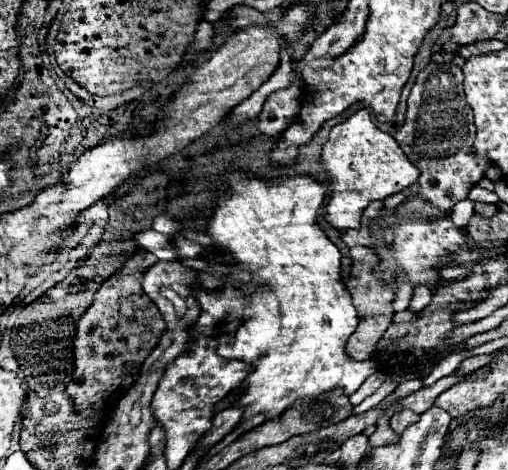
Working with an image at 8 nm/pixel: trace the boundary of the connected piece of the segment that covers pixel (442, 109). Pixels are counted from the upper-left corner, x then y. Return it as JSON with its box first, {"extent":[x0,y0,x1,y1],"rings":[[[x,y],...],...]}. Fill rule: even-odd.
{"extent":[394,61,490,215],"rings":[[[430,61],[416,77],[408,97],[406,123],[394,137],[408,159],[422,171],[418,183],[410,187],[412,197],[422,195],[444,215],[448,215],[458,201],[466,199],[470,189],[484,177],[486,169],[490,167],[488,159],[472,153],[474,137],[476,127],[472,109],[466,103],[462,91],[462,69],[454,63]]]}

